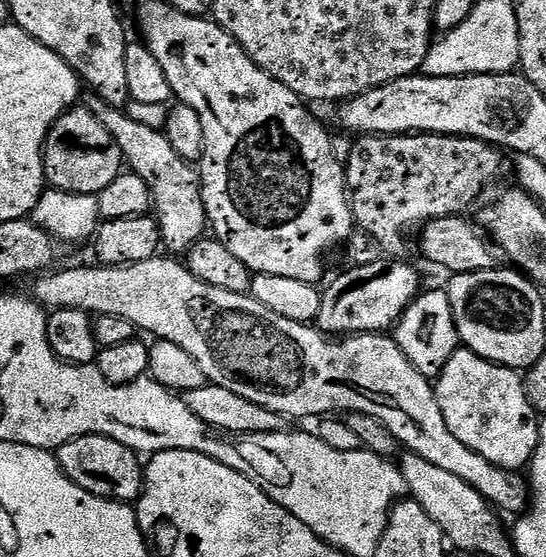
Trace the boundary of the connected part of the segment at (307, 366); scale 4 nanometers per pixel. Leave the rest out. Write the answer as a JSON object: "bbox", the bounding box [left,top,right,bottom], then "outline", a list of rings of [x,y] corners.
{"bbox":[30,255,526,514],"outline":[[[157,255],[133,265],[100,265],[96,269],[64,269],[61,273],[52,271],[37,276],[36,286],[30,293],[36,304],[48,311],[81,309],[93,315],[118,315],[118,319],[130,319],[137,330],[144,332],[145,329],[153,333],[153,338],[174,343],[193,359],[198,359],[198,367],[202,367],[211,384],[226,387],[226,391],[234,391],[234,395],[242,395],[242,399],[250,399],[250,403],[258,403],[258,407],[266,407],[266,411],[280,413],[289,419],[320,419],[325,415],[347,412],[374,415],[374,419],[384,424],[407,452],[417,453],[426,459],[426,463],[434,463],[434,467],[456,475],[480,493],[489,506],[516,514],[525,508],[526,485],[520,482],[521,474],[490,464],[482,459],[482,455],[470,451],[466,443],[454,439],[446,427],[446,419],[442,419],[442,407],[438,407],[433,382],[412,366],[391,336],[358,333],[333,339],[311,324],[294,323],[282,319],[282,315],[274,315],[270,307],[262,307],[262,303],[248,293],[210,287],[210,283],[202,283],[202,279],[195,277],[187,264],[180,262],[179,265],[176,261],[179,260],[168,255]]]}

